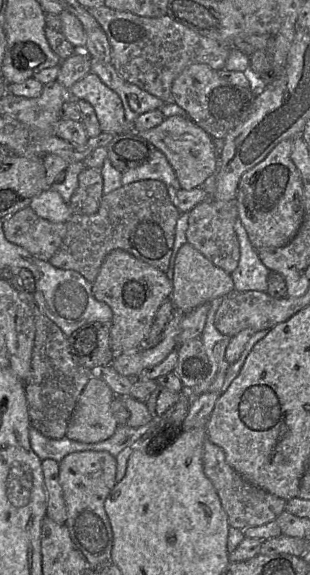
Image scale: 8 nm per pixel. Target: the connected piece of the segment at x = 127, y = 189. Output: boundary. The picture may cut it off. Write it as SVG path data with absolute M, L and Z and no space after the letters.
M146 179L122 185L102 196L96 213L70 217L65 223L64 239L49 262L60 269L74 270L93 283L105 257L111 251L121 249L166 273L180 214L170 200L167 186L161 181Z

